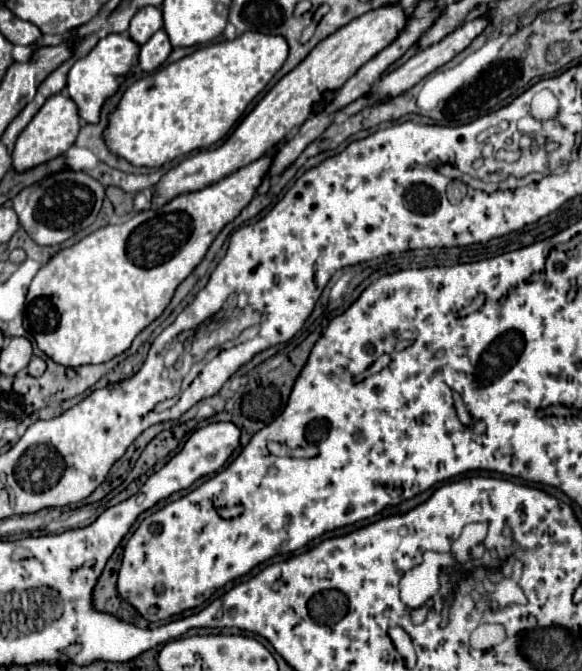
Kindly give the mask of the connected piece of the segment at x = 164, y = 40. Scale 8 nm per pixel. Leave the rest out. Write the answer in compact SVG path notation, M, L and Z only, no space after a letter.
M159 30L151 36L149 42L145 42L141 46L141 54L139 54L139 66L145 70L145 72L153 72L157 70L165 60L167 56L171 54L171 42L169 42L169 36L165 30Z

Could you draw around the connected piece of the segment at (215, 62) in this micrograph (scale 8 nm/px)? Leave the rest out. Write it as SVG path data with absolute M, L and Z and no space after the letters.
M245 32L235 40L203 46L179 62L173 62L159 72L137 80L125 90L117 110L109 116L109 144L113 144L113 152L129 160L133 166L155 168L179 156L191 154L193 150L217 144L241 120L253 98L261 94L271 78L281 70L287 56L289 44L283 36Z

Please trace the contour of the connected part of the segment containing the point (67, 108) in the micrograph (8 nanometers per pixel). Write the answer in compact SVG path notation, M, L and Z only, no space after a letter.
M53 94L43 106L41 110L33 116L33 120L27 124L27 128L19 134L17 142L15 142L15 150L13 150L13 170L15 172L27 172L39 164L45 164L57 156L61 156L63 152L67 152L81 128L81 120L77 114L77 104L65 96L65 94Z

